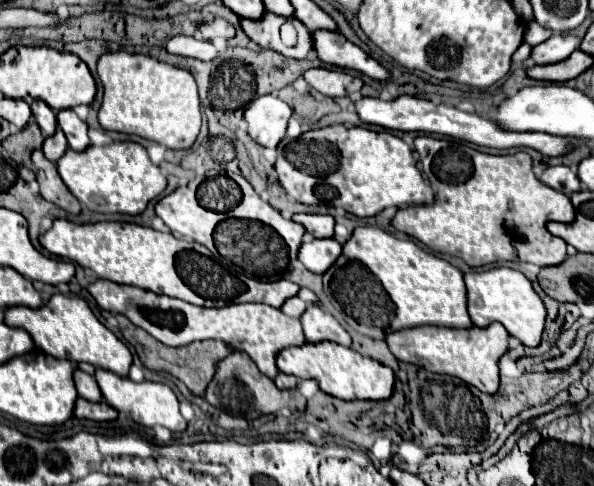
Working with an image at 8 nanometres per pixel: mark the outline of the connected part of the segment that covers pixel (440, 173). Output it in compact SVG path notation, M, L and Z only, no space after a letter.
M431 136L415 138L415 150L419 152L423 172L433 188L437 188L437 202L433 206L397 210L393 218L397 230L421 240L431 250L455 254L469 266L515 260L557 266L567 258L567 244L549 234L547 222L571 224L575 220L575 208L569 196L535 178L527 152L493 156Z

